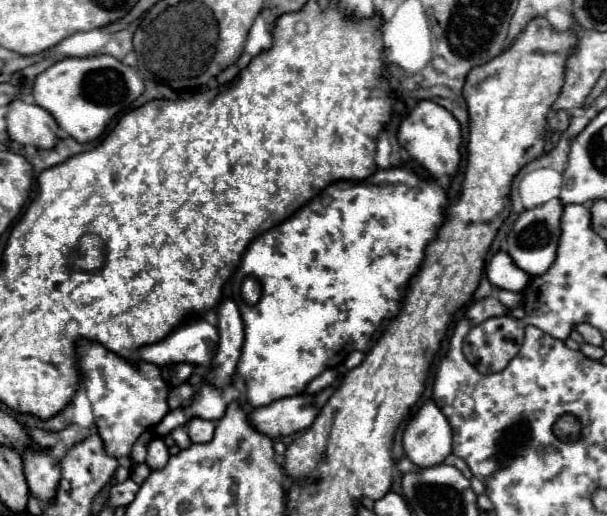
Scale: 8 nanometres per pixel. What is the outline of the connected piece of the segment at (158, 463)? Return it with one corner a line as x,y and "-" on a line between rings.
153,438
147,444
147,466
151,470
159,470
161,466
165,466
167,460
169,460
169,452
167,452
165,442
161,438

